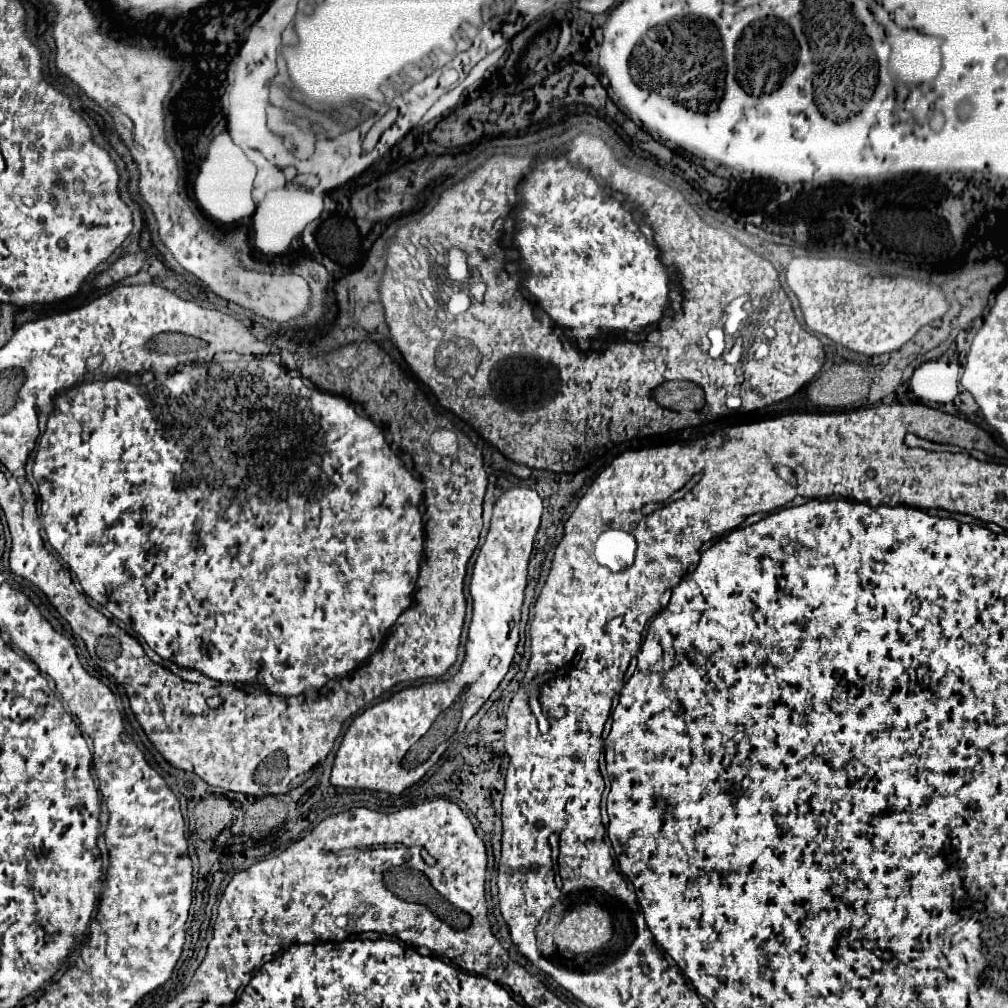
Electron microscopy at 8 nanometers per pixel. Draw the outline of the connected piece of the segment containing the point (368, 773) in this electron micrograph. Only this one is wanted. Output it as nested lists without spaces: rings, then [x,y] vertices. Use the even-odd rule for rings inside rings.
[[[514,487],[508,489],[494,505],[494,515],[486,543],[482,545],[478,559],[474,563],[470,579],[470,595],[474,599],[474,615],[468,629],[466,657],[460,671],[448,681],[430,681],[416,687],[406,687],[392,693],[386,701],[368,707],[358,715],[336,753],[330,781],[336,787],[352,789],[372,789],[386,793],[402,793],[408,785],[416,783],[446,751],[446,743],[438,747],[426,763],[416,769],[406,769],[402,765],[408,749],[432,727],[434,719],[448,709],[458,697],[464,697],[462,721],[458,723],[458,733],[464,731],[466,723],[478,709],[488,701],[494,689],[500,685],[508,673],[519,642],[524,587],[528,575],[528,559],[532,551],[532,541],[542,517],[542,499],[536,491]]]

